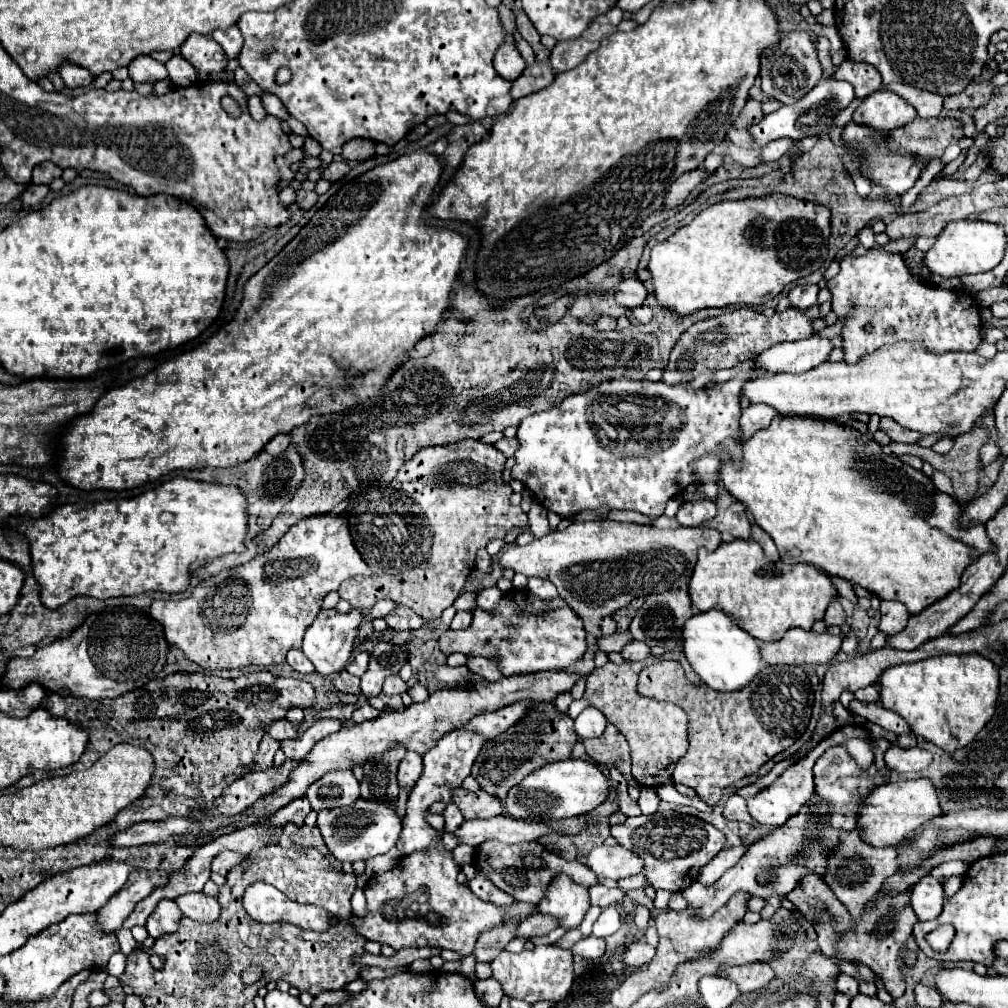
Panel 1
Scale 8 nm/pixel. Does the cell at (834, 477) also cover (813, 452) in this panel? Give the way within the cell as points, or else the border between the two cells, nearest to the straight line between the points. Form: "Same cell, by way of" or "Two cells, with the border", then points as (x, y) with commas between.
Same cell, by way of (829, 460)

